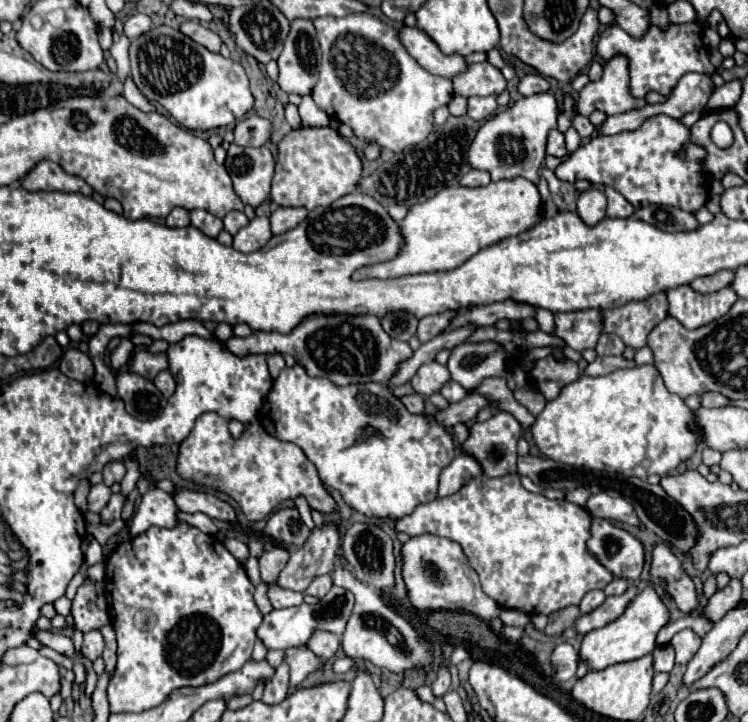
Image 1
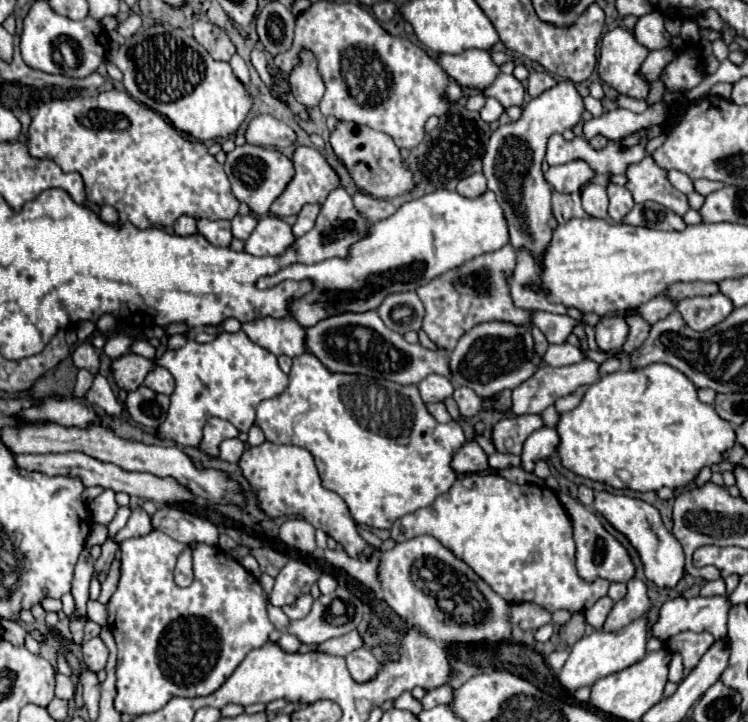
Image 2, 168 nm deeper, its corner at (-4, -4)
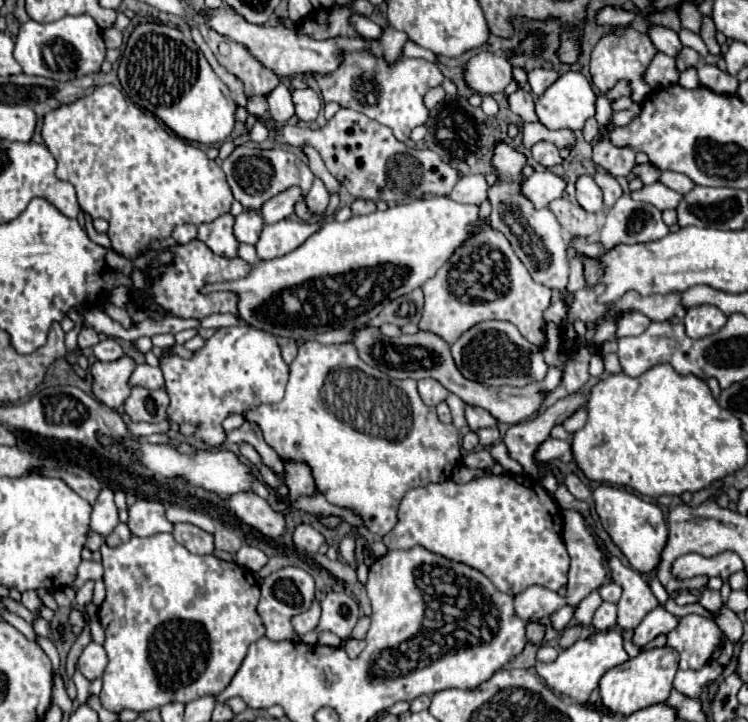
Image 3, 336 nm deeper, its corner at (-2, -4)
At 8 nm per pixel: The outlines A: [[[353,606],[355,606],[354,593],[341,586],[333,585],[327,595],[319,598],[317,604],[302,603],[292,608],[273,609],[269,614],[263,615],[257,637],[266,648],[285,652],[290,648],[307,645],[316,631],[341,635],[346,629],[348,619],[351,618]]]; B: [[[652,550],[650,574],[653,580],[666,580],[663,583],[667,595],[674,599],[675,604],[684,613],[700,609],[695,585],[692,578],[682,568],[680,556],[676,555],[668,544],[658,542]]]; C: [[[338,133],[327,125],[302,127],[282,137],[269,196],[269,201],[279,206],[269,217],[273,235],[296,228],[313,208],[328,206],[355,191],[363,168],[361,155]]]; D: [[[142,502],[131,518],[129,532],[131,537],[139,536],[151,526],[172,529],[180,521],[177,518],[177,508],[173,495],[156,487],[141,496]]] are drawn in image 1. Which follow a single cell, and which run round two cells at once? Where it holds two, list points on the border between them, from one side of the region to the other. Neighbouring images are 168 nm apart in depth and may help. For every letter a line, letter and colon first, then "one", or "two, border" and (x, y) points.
A: one
B: one
C: two, border (279, 207), (303, 206), (309, 210)
D: one

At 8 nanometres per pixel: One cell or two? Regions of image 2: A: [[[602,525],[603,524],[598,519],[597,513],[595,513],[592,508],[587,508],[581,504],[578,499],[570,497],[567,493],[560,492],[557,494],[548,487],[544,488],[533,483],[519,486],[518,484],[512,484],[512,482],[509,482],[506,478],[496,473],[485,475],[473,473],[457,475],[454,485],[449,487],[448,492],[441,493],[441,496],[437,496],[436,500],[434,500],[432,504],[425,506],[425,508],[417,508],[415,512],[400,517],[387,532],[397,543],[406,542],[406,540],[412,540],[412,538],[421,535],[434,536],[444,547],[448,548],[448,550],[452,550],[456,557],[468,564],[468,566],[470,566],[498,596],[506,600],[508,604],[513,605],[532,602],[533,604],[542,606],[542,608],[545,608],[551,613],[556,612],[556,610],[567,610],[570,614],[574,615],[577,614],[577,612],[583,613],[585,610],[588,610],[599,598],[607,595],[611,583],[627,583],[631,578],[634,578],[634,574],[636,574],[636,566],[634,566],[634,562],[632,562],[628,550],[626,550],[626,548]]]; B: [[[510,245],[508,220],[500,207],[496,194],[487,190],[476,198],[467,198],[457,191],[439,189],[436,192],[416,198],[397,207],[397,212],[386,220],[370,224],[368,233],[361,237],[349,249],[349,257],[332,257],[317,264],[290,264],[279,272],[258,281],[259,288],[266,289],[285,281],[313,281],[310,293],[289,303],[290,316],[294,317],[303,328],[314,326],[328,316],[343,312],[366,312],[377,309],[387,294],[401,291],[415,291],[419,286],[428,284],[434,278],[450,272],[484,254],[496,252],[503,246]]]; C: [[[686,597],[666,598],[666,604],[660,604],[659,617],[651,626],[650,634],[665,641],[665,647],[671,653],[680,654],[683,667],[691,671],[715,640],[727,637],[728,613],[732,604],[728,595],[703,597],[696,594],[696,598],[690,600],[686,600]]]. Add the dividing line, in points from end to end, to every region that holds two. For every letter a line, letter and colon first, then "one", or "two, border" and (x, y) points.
A: two, border (558, 494), (560, 503), (571, 520), (577, 572), (588, 581), (600, 577), (611, 582)
B: one
C: two, border (715, 639), (708, 631), (696, 632), (685, 630), (675, 633), (665, 641)

